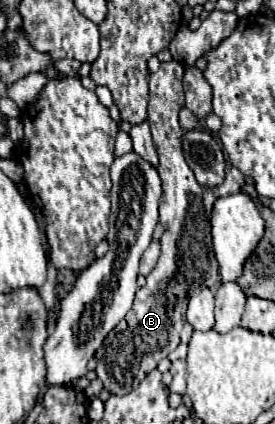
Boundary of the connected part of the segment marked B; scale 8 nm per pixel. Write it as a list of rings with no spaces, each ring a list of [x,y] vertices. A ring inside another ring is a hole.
[[[176,61],[162,63],[160,69],[150,75],[148,121],[160,159],[158,173],[164,189],[160,199],[160,223],[166,231],[160,239],[162,255],[158,265],[146,277],[146,285],[136,291],[134,305],[124,317],[126,329],[118,335],[114,329],[108,335],[108,349],[96,351],[96,375],[110,395],[126,395],[134,391],[144,377],[178,347],[190,295],[218,283],[218,261],[210,247],[210,221],[202,219],[202,211],[208,211],[206,201],[202,199],[202,185],[198,185],[192,169],[186,165],[182,151],[184,129],[178,125],[178,113],[184,107],[182,77],[184,67]],[[192,203],[198,203],[194,211]]]

